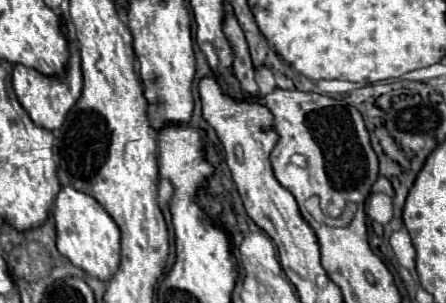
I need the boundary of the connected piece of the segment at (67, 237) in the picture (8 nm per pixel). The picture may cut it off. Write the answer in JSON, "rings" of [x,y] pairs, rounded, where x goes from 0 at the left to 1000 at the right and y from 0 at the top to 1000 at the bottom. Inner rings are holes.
{"rings":[[[139,617],[121,663],[121,729],[126,815],[139,842],[224,927],[247,927],[260,908],[269,868],[269,762],[215,657],[202,657],[202,644],[170,630],[166,617]]]}

